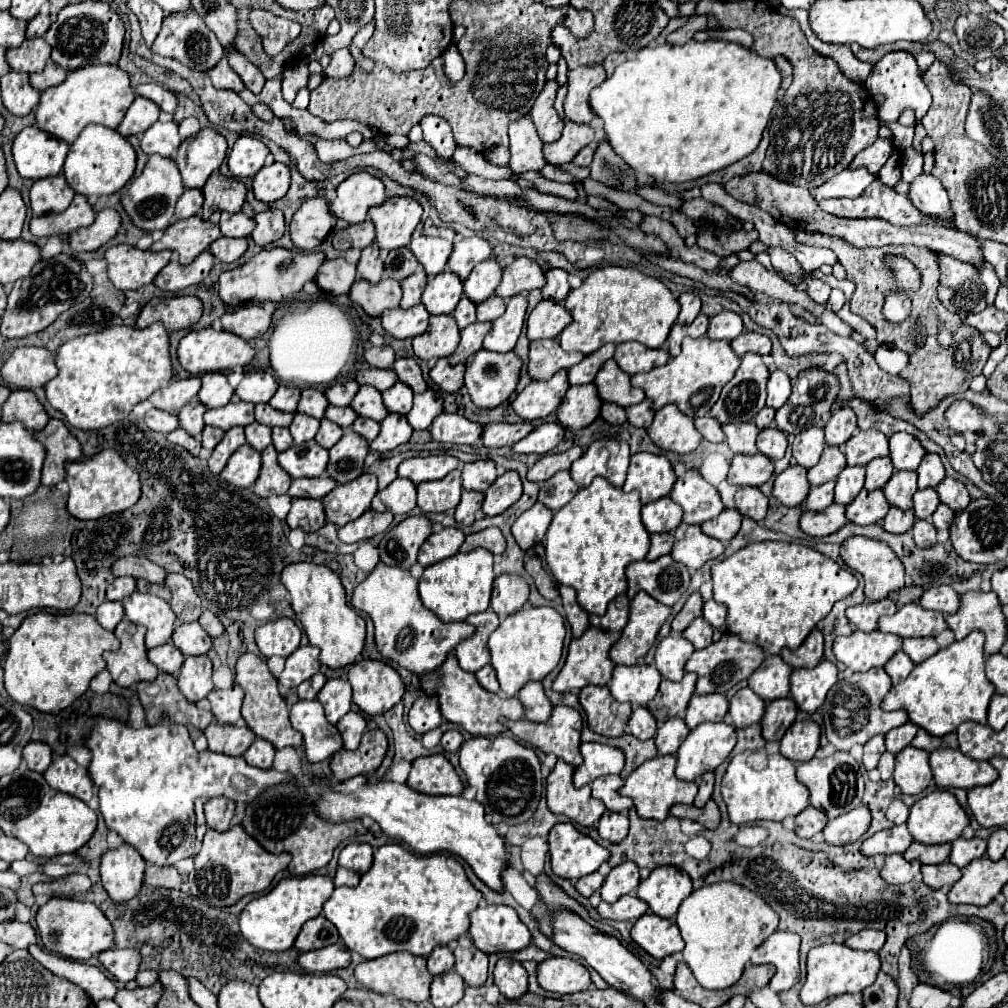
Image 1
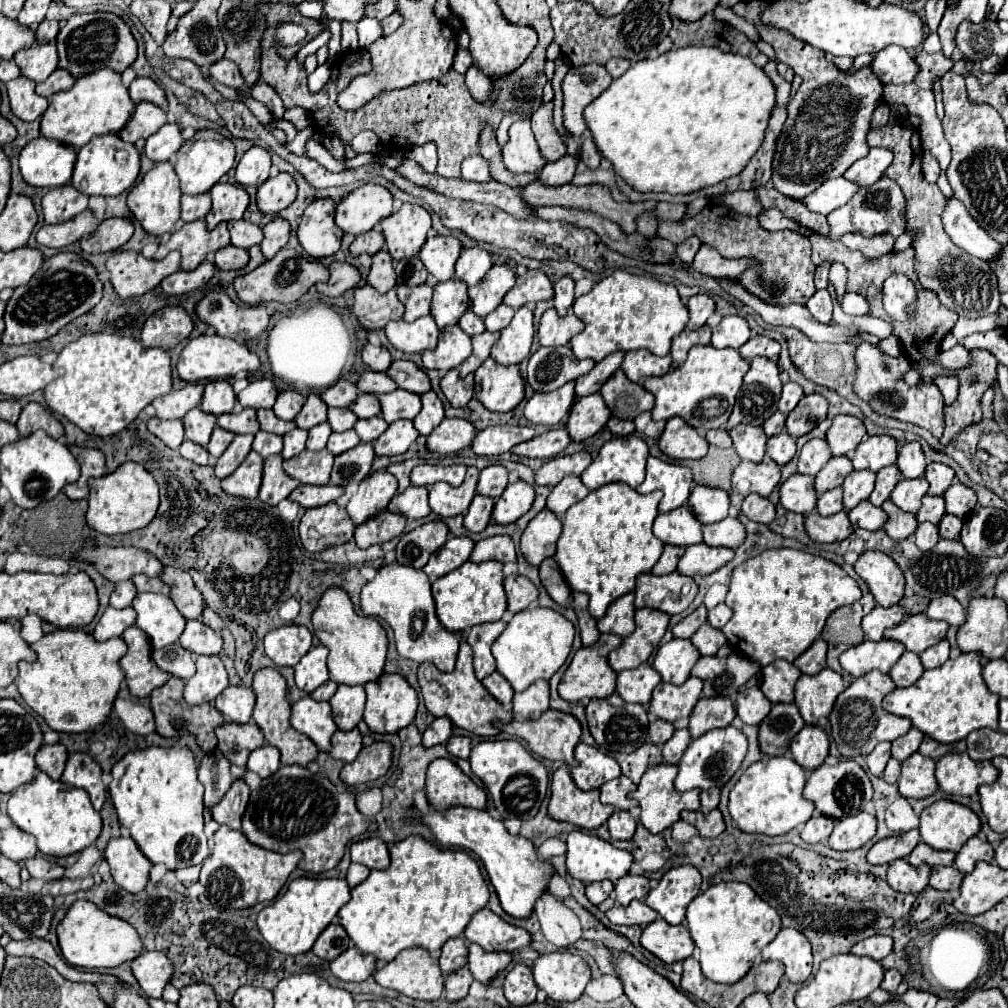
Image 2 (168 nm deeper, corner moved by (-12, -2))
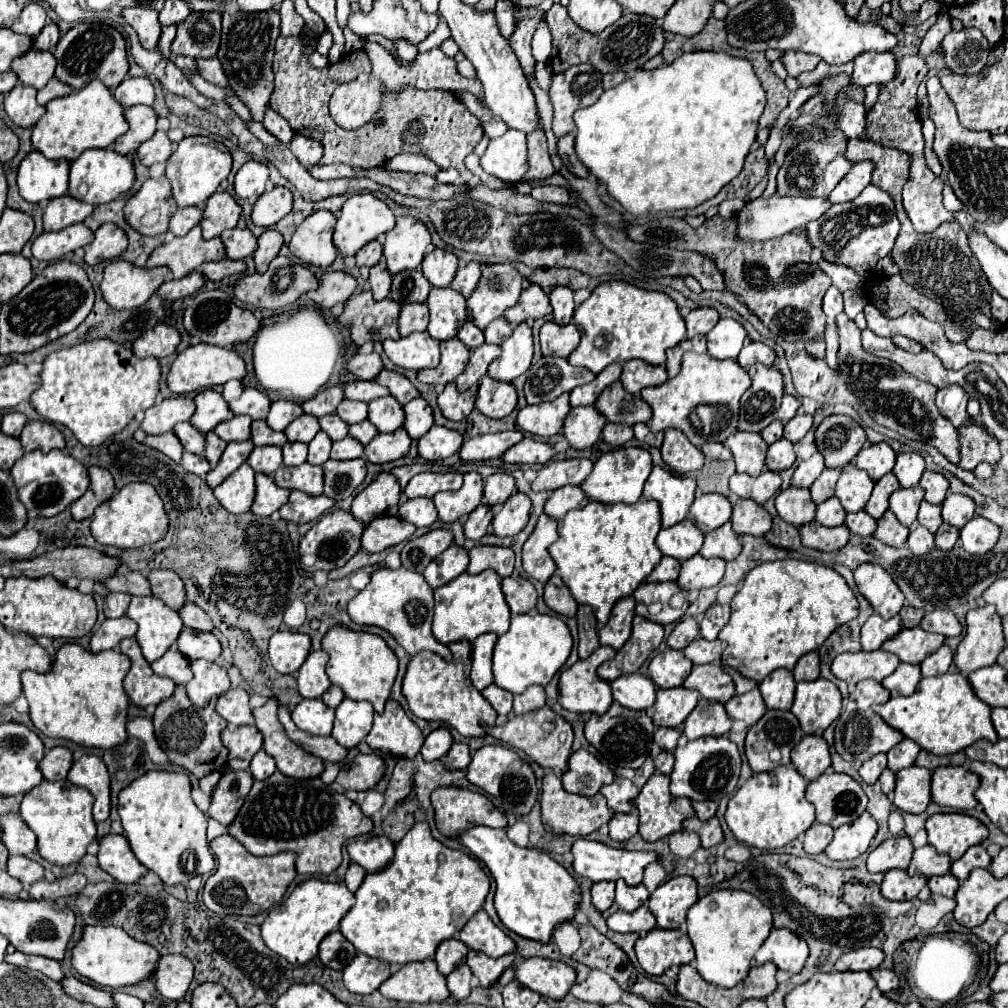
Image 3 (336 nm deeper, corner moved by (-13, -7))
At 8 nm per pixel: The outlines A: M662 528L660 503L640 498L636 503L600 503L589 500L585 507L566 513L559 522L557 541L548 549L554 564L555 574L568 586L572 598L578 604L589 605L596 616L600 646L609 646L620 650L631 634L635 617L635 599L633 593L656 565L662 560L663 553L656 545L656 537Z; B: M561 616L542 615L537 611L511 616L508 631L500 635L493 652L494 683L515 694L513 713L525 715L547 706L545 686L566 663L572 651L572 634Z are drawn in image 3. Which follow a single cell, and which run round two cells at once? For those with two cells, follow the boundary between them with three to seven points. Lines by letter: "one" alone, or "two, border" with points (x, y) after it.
A: two, border (632, 596), (628, 595), (620, 598), (613, 605), (608, 619), (598, 628)
B: two, border (544, 687), (541, 684), (530, 684), (522, 692), (515, 694)

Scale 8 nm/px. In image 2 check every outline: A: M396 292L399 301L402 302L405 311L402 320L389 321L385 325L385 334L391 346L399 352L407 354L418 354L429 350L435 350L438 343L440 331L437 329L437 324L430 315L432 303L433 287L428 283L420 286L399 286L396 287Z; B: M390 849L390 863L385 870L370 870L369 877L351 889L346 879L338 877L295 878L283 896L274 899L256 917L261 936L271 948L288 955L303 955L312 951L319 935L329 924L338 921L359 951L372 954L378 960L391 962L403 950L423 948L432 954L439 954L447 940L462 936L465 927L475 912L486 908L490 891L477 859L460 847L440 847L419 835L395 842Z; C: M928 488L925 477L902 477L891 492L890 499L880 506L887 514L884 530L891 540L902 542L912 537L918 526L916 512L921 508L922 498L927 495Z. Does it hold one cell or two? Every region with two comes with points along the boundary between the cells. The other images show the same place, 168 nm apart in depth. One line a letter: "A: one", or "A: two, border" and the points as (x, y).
A: two, border (429, 315), (423, 315), (412, 321), (402, 319)
B: two, border (351, 889), (348, 901), (336, 913), (337, 919)
C: two, border (889, 499), (905, 512), (915, 514)

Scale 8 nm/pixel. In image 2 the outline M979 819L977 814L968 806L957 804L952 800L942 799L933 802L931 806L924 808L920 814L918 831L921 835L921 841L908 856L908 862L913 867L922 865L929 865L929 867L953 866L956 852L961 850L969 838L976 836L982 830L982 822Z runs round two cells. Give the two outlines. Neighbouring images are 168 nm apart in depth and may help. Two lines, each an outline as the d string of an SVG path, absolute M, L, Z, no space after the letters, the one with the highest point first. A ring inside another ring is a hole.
M942 799L922 810L918 831L931 848L956 853L982 830L979 819L968 806Z
M920 841L911 855L908 856L908 862L911 866L918 867L922 865L929 865L929 867L940 866L953 866L955 861L956 853L950 851L935 850L931 848L925 842Z

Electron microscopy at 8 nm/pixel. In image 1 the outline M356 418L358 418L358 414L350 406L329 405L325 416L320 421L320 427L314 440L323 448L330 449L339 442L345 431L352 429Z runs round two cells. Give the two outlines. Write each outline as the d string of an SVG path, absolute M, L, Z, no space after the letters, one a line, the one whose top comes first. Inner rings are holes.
M329 405L324 418L328 418L331 422L335 422L335 424L338 424L343 430L347 431L348 429L352 429L352 424L358 418L358 414L350 406L336 407Z
M323 417L314 440L323 446L323 448L330 449L339 442L339 439L342 438L345 431L341 426L335 424L335 422L331 422L328 418Z

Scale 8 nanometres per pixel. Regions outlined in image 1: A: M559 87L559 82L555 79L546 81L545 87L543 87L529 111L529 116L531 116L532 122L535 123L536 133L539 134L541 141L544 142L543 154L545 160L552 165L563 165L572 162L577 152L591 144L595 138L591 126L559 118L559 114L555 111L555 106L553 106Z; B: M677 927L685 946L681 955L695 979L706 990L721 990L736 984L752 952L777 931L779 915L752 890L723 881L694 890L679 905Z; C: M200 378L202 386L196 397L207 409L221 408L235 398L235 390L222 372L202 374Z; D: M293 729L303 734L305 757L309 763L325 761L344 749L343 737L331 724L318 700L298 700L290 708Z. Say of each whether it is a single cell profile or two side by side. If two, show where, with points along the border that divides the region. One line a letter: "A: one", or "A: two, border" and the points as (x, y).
A: two, border (565, 120), (558, 138), (544, 144)
B: one
C: one
D: one

